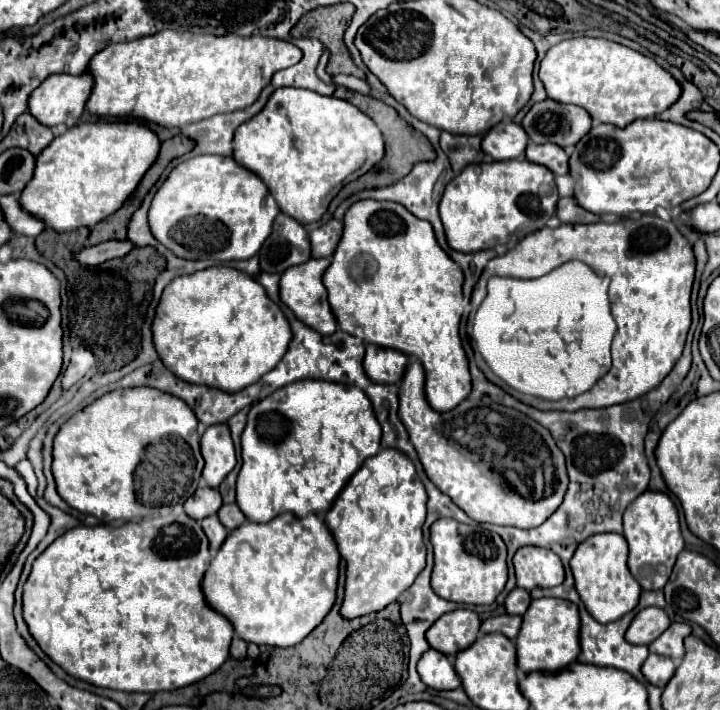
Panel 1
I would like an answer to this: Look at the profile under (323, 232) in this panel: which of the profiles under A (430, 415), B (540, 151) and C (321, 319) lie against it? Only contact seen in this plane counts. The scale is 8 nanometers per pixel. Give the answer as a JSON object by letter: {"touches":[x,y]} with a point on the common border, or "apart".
{"A":"apart","B":"apart","C":{"touches":[321,257]}}

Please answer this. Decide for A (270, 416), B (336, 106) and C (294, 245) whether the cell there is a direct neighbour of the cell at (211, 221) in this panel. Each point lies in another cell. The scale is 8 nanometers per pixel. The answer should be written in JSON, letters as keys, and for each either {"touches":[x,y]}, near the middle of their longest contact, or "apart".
{"A":"apart","B":{"touches":[260,179]},"C":{"touches":[269,235]}}

